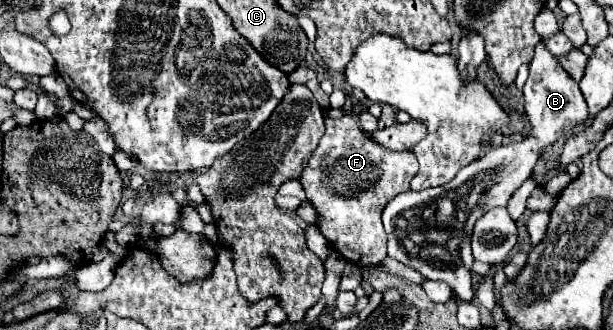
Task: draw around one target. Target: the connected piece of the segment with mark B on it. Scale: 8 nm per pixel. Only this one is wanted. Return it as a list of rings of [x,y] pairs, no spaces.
[[[543,41],[537,43],[535,57],[529,63],[529,77],[523,85],[523,97],[523,109],[531,121],[531,131],[525,141],[493,147],[481,159],[473,161],[473,165],[461,169],[449,185],[425,191],[407,191],[389,201],[389,223],[397,223],[397,237],[391,235],[389,239],[391,257],[411,265],[425,279],[447,283],[461,301],[473,299],[471,229],[475,221],[491,207],[505,207],[519,185],[531,177],[541,151],[559,137],[565,137],[567,131],[583,123],[589,115],[579,83],[565,73],[557,57],[545,49]]]

